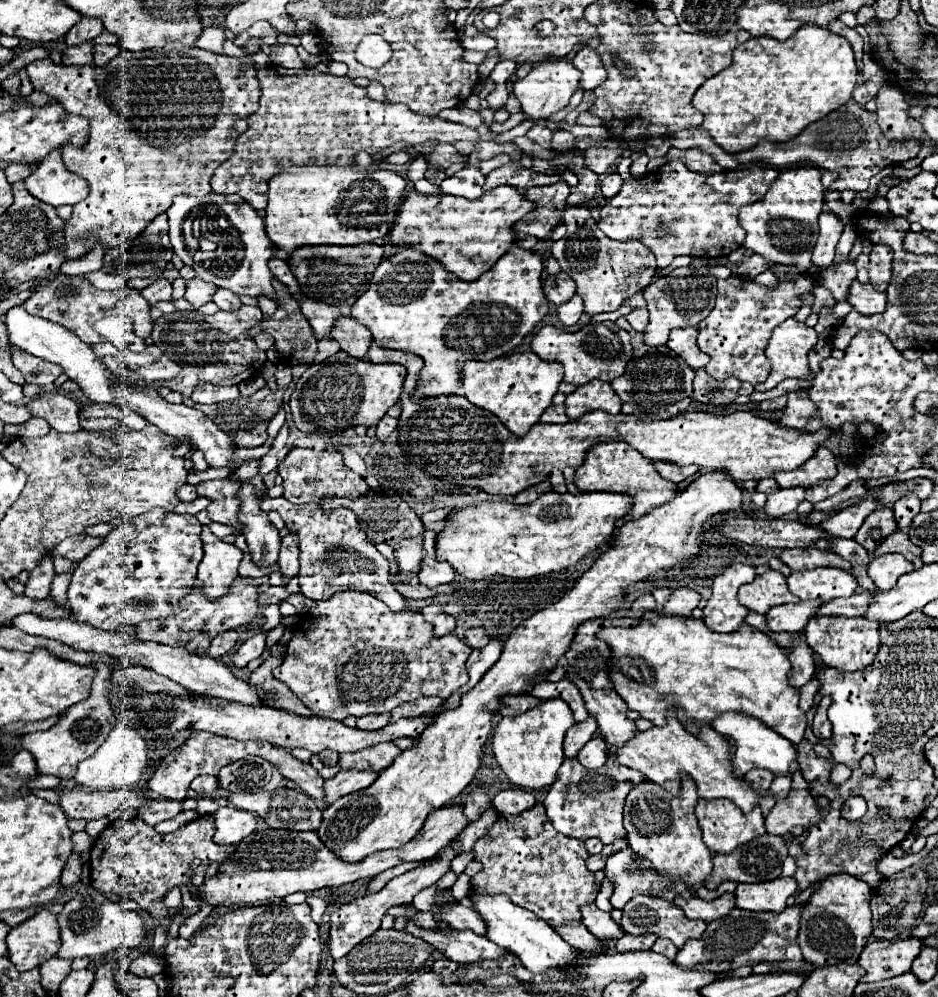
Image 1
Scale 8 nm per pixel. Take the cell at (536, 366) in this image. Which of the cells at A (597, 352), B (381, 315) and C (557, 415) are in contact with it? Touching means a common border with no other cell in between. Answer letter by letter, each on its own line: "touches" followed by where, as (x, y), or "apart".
A: touches (550, 361)
B: touches (479, 360)
C: touches (543, 412)

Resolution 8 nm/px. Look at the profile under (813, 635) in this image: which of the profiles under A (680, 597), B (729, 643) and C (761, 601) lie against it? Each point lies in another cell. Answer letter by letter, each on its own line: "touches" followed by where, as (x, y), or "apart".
A: apart
B: apart
C: apart

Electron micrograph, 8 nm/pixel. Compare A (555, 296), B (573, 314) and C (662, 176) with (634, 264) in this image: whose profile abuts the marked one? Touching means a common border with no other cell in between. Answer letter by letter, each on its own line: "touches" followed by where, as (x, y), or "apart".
A: touches (571, 279)
B: touches (581, 299)
C: touches (627, 240)

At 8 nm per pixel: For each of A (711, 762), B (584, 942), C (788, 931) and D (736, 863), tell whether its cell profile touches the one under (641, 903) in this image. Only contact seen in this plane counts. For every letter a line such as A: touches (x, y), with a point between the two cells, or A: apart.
A: apart
B: apart
C: touches (695, 938)
D: apart

